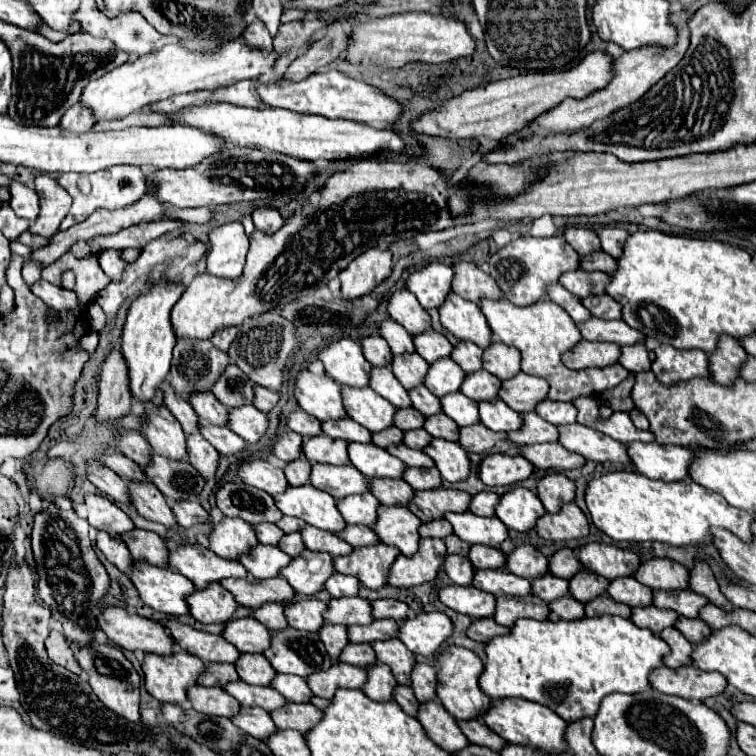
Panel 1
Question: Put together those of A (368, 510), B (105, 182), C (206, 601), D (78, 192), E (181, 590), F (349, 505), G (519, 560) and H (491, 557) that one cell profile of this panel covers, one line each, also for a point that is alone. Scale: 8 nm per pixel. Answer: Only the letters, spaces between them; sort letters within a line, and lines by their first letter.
A F
B D
C
E
G
H

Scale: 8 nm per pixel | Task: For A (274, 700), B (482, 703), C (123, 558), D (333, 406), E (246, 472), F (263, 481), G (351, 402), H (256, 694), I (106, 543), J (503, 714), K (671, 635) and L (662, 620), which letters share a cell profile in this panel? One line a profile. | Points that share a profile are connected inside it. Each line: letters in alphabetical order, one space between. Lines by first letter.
A H
B
C I
D
E F
G
J
K
L

